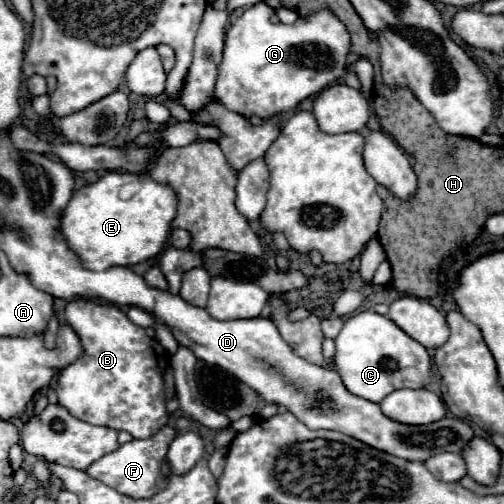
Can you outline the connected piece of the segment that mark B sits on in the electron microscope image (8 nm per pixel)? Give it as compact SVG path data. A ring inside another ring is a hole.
M75 298L65 308L65 322L79 334L85 352L77 362L59 372L59 406L67 408L67 412L71 412L77 420L113 430L125 430L133 438L149 438L161 430L169 420L163 394L163 372L169 366L169 352L155 338L149 338L141 326L131 324L127 314L113 304L97 304L87 298Z

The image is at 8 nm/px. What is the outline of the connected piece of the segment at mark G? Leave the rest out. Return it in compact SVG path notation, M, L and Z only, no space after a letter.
M259 2L251 6L237 22L227 30L225 34L225 50L223 50L223 60L219 62L217 68L217 84L213 98L217 104L225 106L231 112L237 112L245 118L251 116L261 116L261 118L271 118L277 114L285 114L297 108L297 104L313 94L319 94L323 88L333 84L339 78L345 78L349 86L359 88L359 84L351 78L351 74L345 68L345 60L349 54L349 32L347 28L329 12L321 10L313 16L299 18L293 26L287 24L273 24L269 20L271 10L267 4Z

